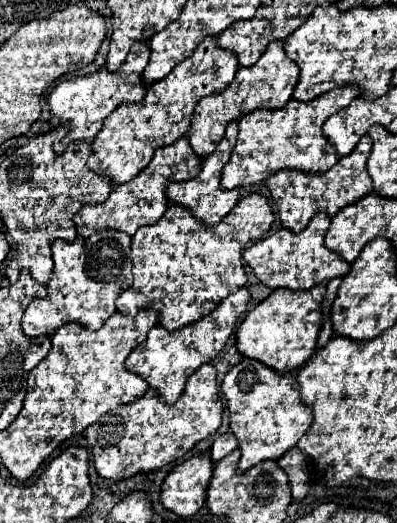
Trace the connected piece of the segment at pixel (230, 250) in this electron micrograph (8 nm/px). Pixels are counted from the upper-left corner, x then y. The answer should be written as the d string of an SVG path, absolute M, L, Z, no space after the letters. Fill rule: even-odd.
M248 193L244 199L240 199L236 203L236 207L218 225L212 225L212 227L208 223L202 223L200 219L196 219L190 213L190 209L186 209L184 205L172 203L158 223L140 227L136 231L136 235L132 237L134 283L130 289L126 289L118 297L118 303L116 303L118 311L134 317L140 309L156 309L160 313L160 325L166 327L168 331L180 329L188 323L202 319L222 299L226 299L226 295L230 295L232 291L236 291L242 285L246 285L242 253L246 251L246 247L250 247L250 243L254 239L262 239L266 235L272 221L274 221L272 207L270 207L268 199L260 193Z

